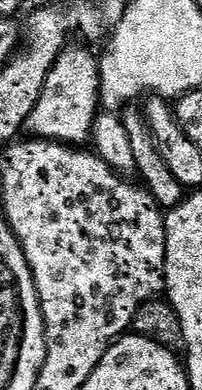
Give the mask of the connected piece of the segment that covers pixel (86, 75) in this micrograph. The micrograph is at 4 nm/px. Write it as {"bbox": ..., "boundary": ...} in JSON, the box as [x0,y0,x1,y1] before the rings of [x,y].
{"bbox":[27,45,101,145],"boundary":[[[69,45],[64,48],[58,61],[46,77],[42,97],[30,113],[27,130],[38,139],[54,139],[69,145],[84,145],[92,139],[92,127],[101,110],[100,65],[97,56],[91,55],[84,47]]]}

